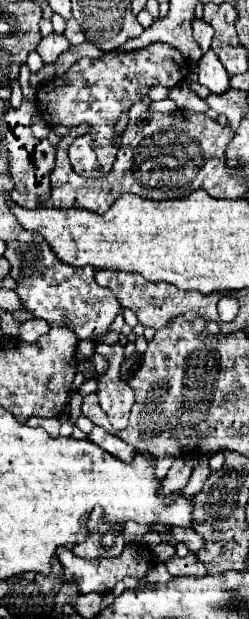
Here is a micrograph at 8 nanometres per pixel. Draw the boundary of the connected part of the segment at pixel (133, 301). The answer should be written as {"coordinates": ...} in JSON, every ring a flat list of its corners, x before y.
{"coordinates":[[102,269,102,271,96,271,96,283,100,287,108,287,114,291,114,295,118,297,120,305,122,307,128,307,136,313,140,325,144,327,152,327,152,329,162,329,166,327,174,317,178,315,184,315,188,311,196,311,198,315,202,315,204,319,212,319,212,321,218,321,218,313,216,313,216,303,220,301,220,297,229,296,227,293,210,293,210,295,204,295,204,293,198,293,198,291,178,291,174,285,170,283,150,283,146,281,144,277,138,277,136,273,114,273,110,269]]}

